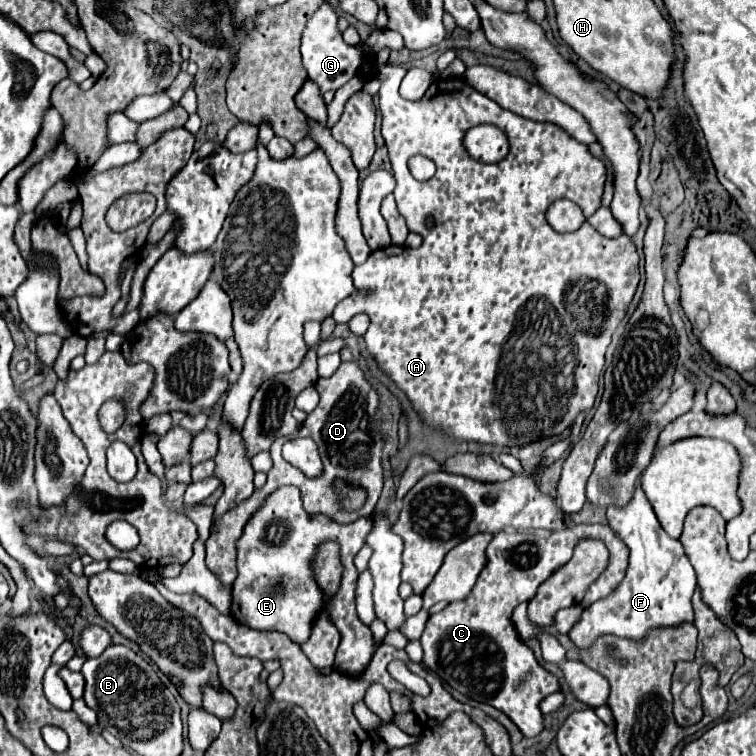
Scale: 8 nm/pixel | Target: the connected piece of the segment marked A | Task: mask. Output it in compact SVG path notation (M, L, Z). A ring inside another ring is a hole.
M385 64L385 66L375 66L375 72L381 72L381 76L383 76L383 84L379 90L379 110L383 114L381 134L385 138L385 146L389 150L393 174L397 180L393 194L395 194L399 212L407 220L409 230L421 234L423 244L417 250L405 248L405 246L387 246L387 248L371 252L371 256L365 264L355 266L355 270L353 270L355 292L349 298L345 298L341 304L337 304L337 308L333 310L335 322L349 322L355 314L365 312L371 318L371 326L365 332L365 342L367 342L369 352L375 354L383 372L387 372L395 380L395 384L407 392L409 400L413 402L413 408L421 414L421 418L427 424L431 424L435 428L443 428L445 432L449 432L457 440L473 440L473 442L481 442L481 444L501 444L501 446L521 446L521 444L535 442L539 438L561 434L563 430L567 430L571 426L577 412L589 410L593 406L593 402L597 398L597 390L599 390L599 374L601 374L603 364L605 364L605 350L611 342L615 328L625 318L629 304L633 300L635 288L639 284L639 270L637 270L639 256L637 256L635 244L631 242L629 236L619 236L619 238L611 240L611 238L601 236L591 224L583 224L573 234L559 234L545 220L545 212L547 212L549 204L559 200L559 198L573 200L583 210L585 216L591 216L595 210L599 210L605 180L607 180L605 162L601 158L593 156L589 152L587 144L579 144L577 140L573 140L561 126L549 124L549 122L533 122L533 120L521 118L509 110L503 110L499 104L495 104L493 100L489 100L487 96L481 96L481 92L471 88L463 76L447 76L447 78L439 76L431 82L431 86L427 88L427 92L421 100L409 102L409 100L401 98L397 92L399 84L407 72L405 68ZM477 124L495 124L497 128L501 128L509 136L511 150L501 162L483 164L483 162L473 160L469 156L469 152L465 150L463 136L467 134L469 128L473 128ZM411 152L427 156L435 162L437 172L431 180L419 182L411 176L411 172L407 172L407 160L409 160ZM427 216L433 216L431 228L427 226Z

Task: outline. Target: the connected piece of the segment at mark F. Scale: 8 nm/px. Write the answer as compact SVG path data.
M641 478L635 482L635 494L625 506L607 508L609 526L621 536L629 548L629 568L623 582L607 598L597 600L585 608L581 620L571 628L569 638L577 648L591 648L599 636L613 634L629 640L645 640L653 628L673 628L681 624L693 624L695 614L691 596L697 580L691 562L685 558L683 544L667 536L661 528L645 492L641 490Z

